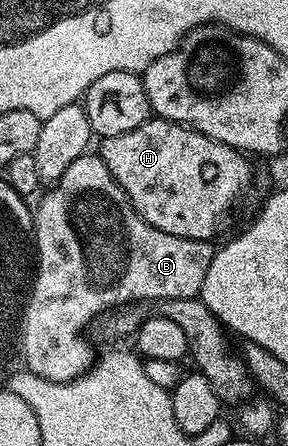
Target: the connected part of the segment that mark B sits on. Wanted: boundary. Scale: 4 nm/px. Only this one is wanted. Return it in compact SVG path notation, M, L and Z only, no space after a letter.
M87 151L82 153L80 159L75 159L68 167L68 171L64 171L64 175L60 175L60 179L53 182L41 194L41 197L42 202L39 203L38 209L36 207L36 212L33 214L34 233L39 245L39 267L42 268L42 271L41 280L38 281L37 293L34 293L33 304L30 306L29 321L26 326L26 349L29 354L26 369L29 372L40 375L49 381L71 381L81 377L90 370L91 365L96 360L96 352L94 353L93 347L86 342L86 337L82 334L89 327L90 320L93 317L95 319L101 318L107 311L116 309L120 305L157 303L159 301L171 301L177 297L198 297L201 294L204 275L208 275L208 263L212 256L211 242L184 239L180 235L168 235L164 231L152 227L152 223L145 221L134 210L128 195L120 187L120 183L116 183L112 171L108 171L108 167L102 162L101 156L97 152Z

